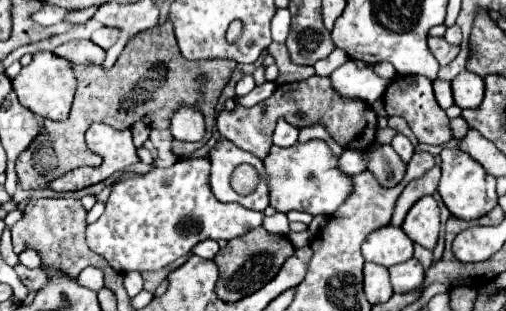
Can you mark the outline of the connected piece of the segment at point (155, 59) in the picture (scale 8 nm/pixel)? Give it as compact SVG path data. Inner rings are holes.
M170 20L130 38L110 70L102 66L72 66L78 86L70 116L64 122L44 120L40 136L36 136L34 144L30 144L30 148L18 156L16 174L20 186L24 190L44 188L48 182L66 174L68 170L102 164L102 158L94 154L84 140L84 134L92 122L102 122L124 130L142 118L150 120L162 116L164 130L170 126L170 118L176 108L180 104L188 104L198 106L206 116L206 124L212 126L214 106L236 66L238 62L234 60L204 60L204 70L196 70L196 62L180 56ZM200 78L206 78L204 84L200 84Z

